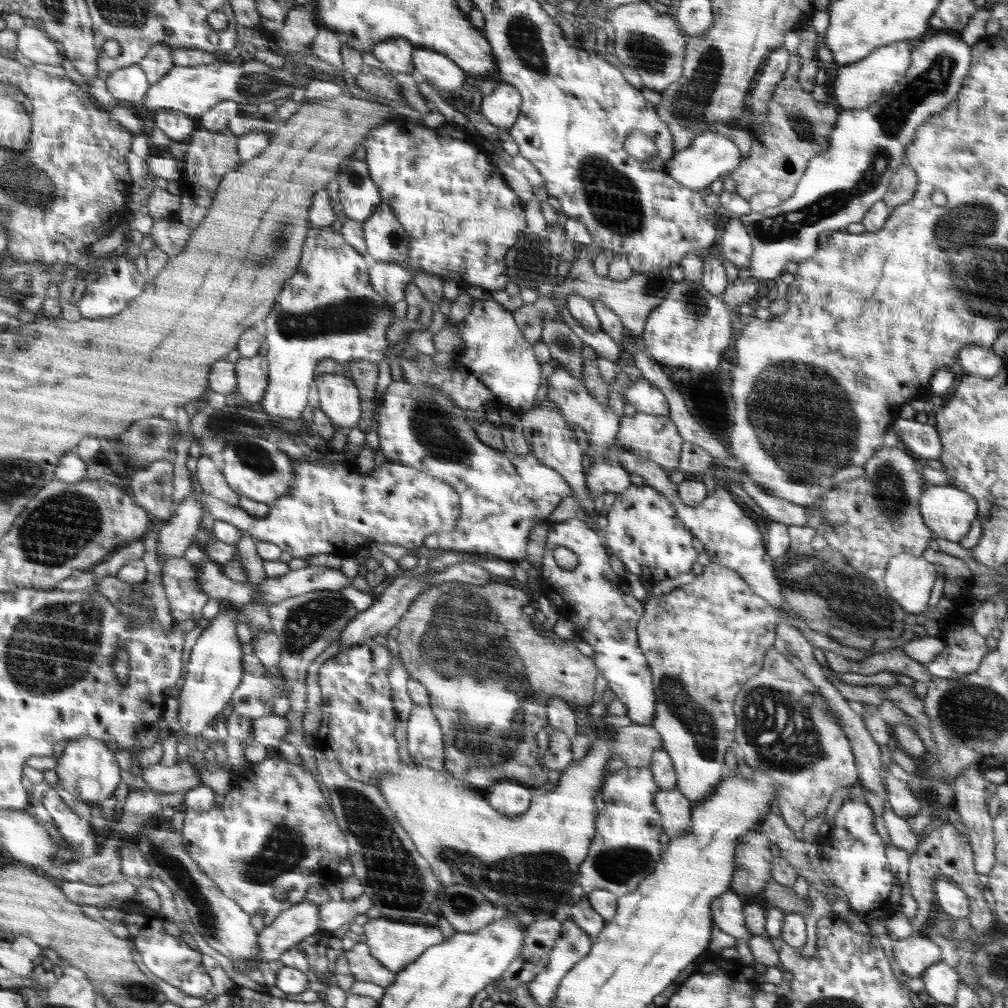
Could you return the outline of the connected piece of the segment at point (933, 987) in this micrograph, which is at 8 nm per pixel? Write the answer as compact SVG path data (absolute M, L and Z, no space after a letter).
M942 961L929 966L920 976L926 992L938 1003L954 1006L959 975L954 969Z

